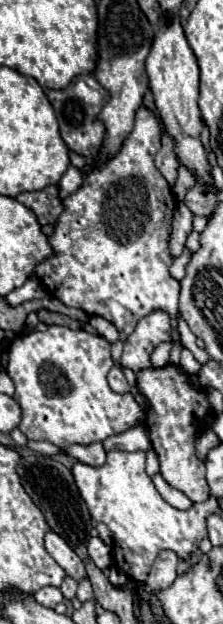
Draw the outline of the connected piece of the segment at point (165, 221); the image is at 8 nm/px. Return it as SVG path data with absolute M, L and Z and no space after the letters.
M139 108L135 116L135 126L129 138L123 142L119 154L97 166L97 170L87 176L87 182L83 182L83 186L77 192L73 192L69 198L63 200L63 212L55 222L55 232L53 236L47 238L53 248L53 256L45 258L41 264L35 266L35 276L39 276L39 282L47 288L47 292L57 300L61 300L65 306L79 308L89 316L97 314L113 322L121 332L121 340L125 340L133 332L135 324L143 316L155 310L167 312L171 316L173 342L181 346L181 370L191 376L201 370L201 364L181 344L177 330L179 282L169 274L169 264L173 262L169 254L169 236L177 202L175 196L171 194L167 180L153 164L155 152L159 148L161 148L159 122L153 116L153 112L149 112L147 108Z

